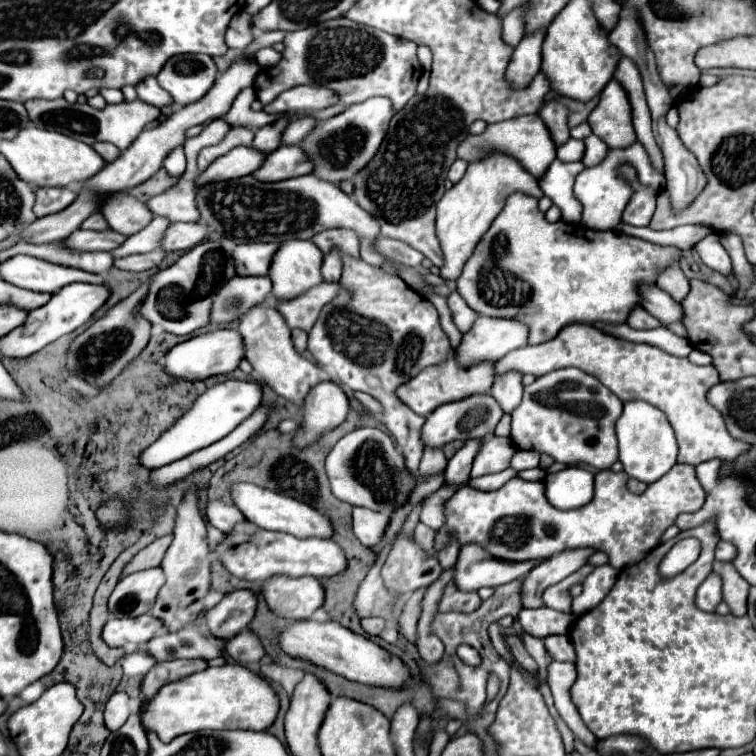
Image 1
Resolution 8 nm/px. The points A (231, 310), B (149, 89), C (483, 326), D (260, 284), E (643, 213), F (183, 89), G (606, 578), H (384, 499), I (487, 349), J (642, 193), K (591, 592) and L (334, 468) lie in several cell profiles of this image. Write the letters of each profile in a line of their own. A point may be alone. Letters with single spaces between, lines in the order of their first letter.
A D
B
C I
E J
F
G K
H L

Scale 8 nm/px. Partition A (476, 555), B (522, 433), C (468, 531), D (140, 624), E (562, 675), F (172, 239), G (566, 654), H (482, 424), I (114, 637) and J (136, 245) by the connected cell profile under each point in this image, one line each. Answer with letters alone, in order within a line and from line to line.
A
B
C
D I
E
F
G
H
J

